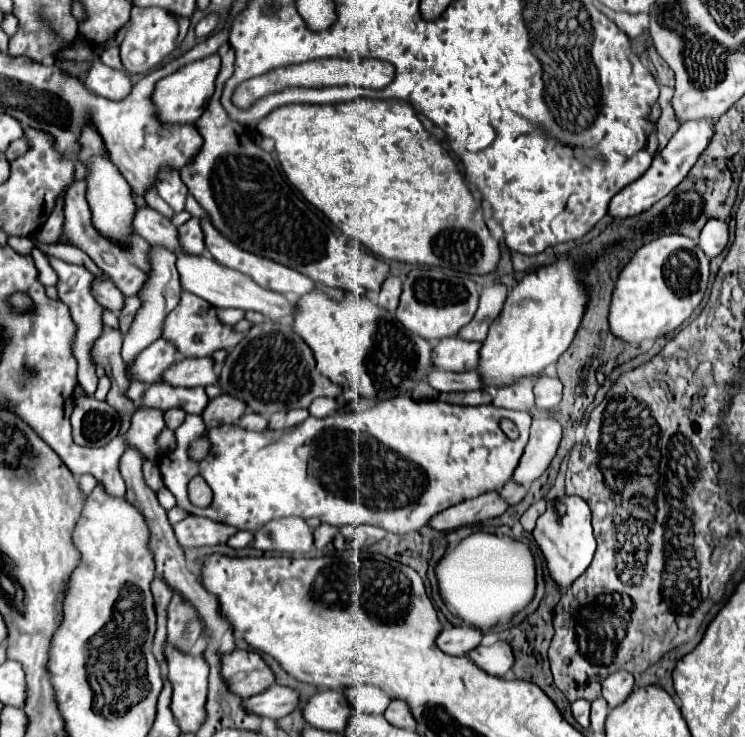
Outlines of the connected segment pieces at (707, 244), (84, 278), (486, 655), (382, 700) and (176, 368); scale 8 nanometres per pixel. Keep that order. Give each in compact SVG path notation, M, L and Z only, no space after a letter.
M709 219L701 231L699 245L709 257L717 257L729 243L729 225L719 219Z
M47 255L47 261L49 261L49 265L55 269L55 273L59 277L59 281L55 285L59 301L63 301L69 307L71 319L75 323L75 337L73 337L73 343L71 343L71 353L77 359L77 365L79 365L77 379L79 379L81 387L85 389L85 393L93 395L95 389L97 389L97 375L95 375L95 367L93 367L91 349L93 349L95 341L101 337L101 331L103 331L103 321L101 321L103 307L95 301L95 297L91 293L91 285L93 285L95 277L83 265L73 265L73 263L67 263L67 261L57 259L53 255Z
M497 641L495 645L491 647L475 647L467 659L471 659L479 669L483 669L485 673L493 675L493 677L501 677L505 673L511 671L513 667L513 651L511 651L511 645L507 641Z
M369 685L347 687L345 695L355 713L383 713L391 701L377 687L369 687Z
M187 357L171 365L161 379L163 383L175 385L175 387L207 387L215 383L213 373L213 359L211 357Z

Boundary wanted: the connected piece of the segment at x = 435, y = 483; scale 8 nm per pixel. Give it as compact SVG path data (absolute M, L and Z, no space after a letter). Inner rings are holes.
M395 397L395 399L389 399L389 401L383 401L371 409L367 409L365 413L361 415L355 415L355 413L333 413L325 419L315 419L315 417L307 417L301 425L297 425L295 429L287 429L287 431L261 431L261 433L255 433L255 431L247 431L247 429L241 429L237 425L219 425L219 427L213 427L209 429L209 433L205 431L205 425L201 421L199 415L187 415L187 419L183 421L183 425L175 431L177 435L177 449L171 451L171 453L163 453L161 459L159 459L159 469L161 469L161 475L163 475L163 483L165 487L175 495L177 499L177 505L181 509L185 509L187 513L191 515L199 515L199 517L207 517L207 519L213 519L217 523L227 523L227 525L233 525L237 529L243 529L243 531L251 531L255 533L261 525L265 525L267 521L271 521L273 517L303 517L303 519L309 519L309 517L317 517L321 519L321 523L329 523L329 525L359 525L359 523L367 523L367 525L375 525L375 527L381 527L389 533L411 533L411 531L417 531L421 529L423 525L427 525L437 513L449 509L451 505L457 505L465 499L473 499L481 493L487 493L487 491L499 491L503 489L505 483L511 481L513 477L513 471L515 467L519 465L519 459L523 455L523 449L529 441L529 427L531 427L531 417L523 411L511 411L511 409L503 409L503 407L493 407L493 405L477 405L477 407L463 407L463 405L453 405L453 403L445 403L445 401L439 401L439 399L431 399L431 401L413 401L411 397ZM501 417L509 417L517 429L519 429L519 437L515 441L511 441L499 427L499 419ZM201 435L207 435L209 443L211 443L211 449L207 453L205 459L201 461L195 461L189 457L189 445L191 441L197 441L201 439ZM195 475L201 475L207 485L211 487L213 491L213 501L209 507L201 509L201 507L195 507L191 505L189 497L187 497L187 483L195 477Z

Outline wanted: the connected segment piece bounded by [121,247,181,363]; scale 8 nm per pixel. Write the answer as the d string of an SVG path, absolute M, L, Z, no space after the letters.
M153 247L153 273L145 285L145 289L139 293L139 299L143 299L143 307L139 309L131 331L123 337L123 361L129 363L133 361L133 357L137 357L137 353L141 353L141 349L149 347L155 339L161 337L161 321L165 321L165 317L179 305L179 295L181 295L181 285L179 285L179 273L175 269L175 255L161 249L161 247Z

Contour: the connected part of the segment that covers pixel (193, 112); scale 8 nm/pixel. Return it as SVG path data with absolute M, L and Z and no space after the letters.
M209 55L205 59L193 61L179 71L163 77L157 81L155 91L153 91L153 105L155 105L155 115L161 123L193 123L197 121L197 115L203 113L209 95L213 95L213 85L215 77L221 69L221 59L219 55Z

